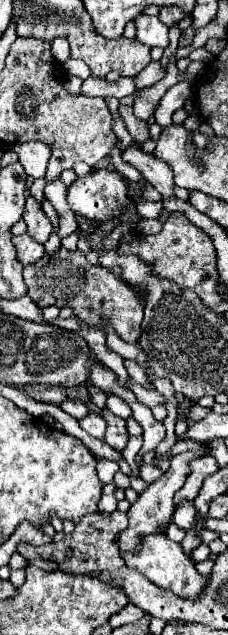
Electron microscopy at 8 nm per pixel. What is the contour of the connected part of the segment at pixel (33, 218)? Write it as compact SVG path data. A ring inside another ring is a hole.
M26 195L26 209L24 209L22 219L24 219L24 223L28 225L28 233L30 233L36 241L46 243L48 235L52 233L52 223L50 223L50 219L46 217L46 213L42 211L40 203L38 203L32 195Z

